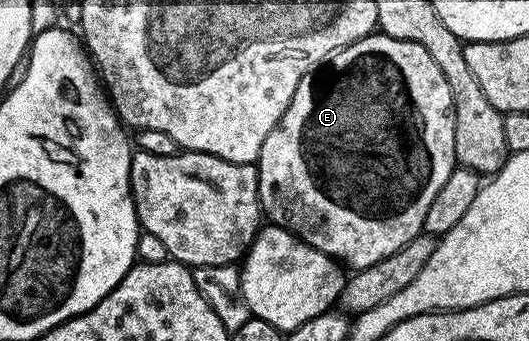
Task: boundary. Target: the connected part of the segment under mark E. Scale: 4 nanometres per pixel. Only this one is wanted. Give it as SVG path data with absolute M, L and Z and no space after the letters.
M374 33L339 49L321 67L316 67L303 81L299 81L299 89L295 89L295 97L291 97L291 105L287 105L287 113L271 129L267 141L263 141L261 155L257 158L256 168L259 177L259 201L264 218L274 227L287 229L297 235L307 245L319 249L324 255L332 255L338 263L349 269L360 269L367 265L375 265L375 261L383 261L383 257L391 257L407 241L422 234L427 208L435 201L435 193L443 189L443 181L451 177L457 163L455 157L455 117L453 116L453 98L451 85L447 85L447 77L443 77L439 65L431 58L431 53L423 49L423 45L413 43L409 39L396 39L390 35Z

